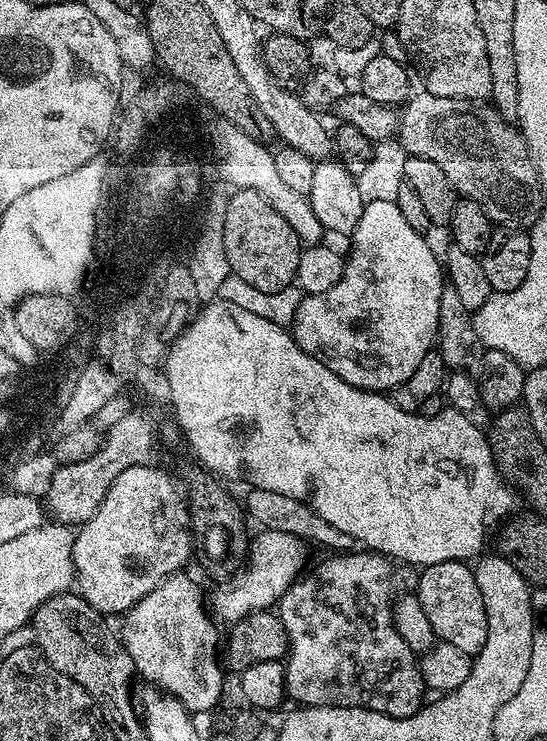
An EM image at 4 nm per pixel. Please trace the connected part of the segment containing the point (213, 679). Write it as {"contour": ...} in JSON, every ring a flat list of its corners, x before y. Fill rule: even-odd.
{"contour":[[184,575,168,576,129,610,123,617,122,643,137,673,144,675,149,685,182,702,189,712,199,714,219,702,226,672,218,659,222,636,216,633,213,617,206,611,205,593,203,596,199,586]]}

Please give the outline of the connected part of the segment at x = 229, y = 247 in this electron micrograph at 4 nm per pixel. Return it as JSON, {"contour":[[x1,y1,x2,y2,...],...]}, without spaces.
{"contour":[[242,188,231,193,224,206,224,245,231,275,242,278,258,290,282,291,296,278,302,245,290,230,290,222,274,210,266,198,254,190]]}

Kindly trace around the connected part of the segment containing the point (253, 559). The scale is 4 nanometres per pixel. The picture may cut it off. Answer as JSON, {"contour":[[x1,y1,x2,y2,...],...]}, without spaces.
{"contour":[[269,528,257,531,257,536,253,535,250,540,250,547,246,552,246,561,248,560,248,565,245,566,244,572,240,572,236,577,233,578,229,584,220,584,216,589,213,590,212,596,210,592,210,612,213,617,228,620,227,622,235,622,241,620,244,616,250,615,252,612,263,612,265,610,271,609,273,606,279,605,280,597,283,596,284,591,286,591,294,581,299,580,302,573,305,571,304,563,308,560,308,551,310,551,309,545,303,540,299,540,294,534,282,534,282,530,270,530]]}

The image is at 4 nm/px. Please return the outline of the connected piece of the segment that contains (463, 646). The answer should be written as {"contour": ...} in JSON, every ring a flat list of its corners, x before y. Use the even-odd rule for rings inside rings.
{"contour":[[451,560,427,565,421,572,424,573,414,588,414,594,422,602,426,618,430,618,437,641,475,658,482,646,486,646,486,606,482,606,475,571,463,560]]}

